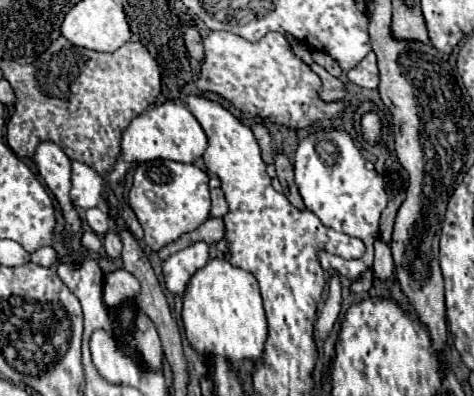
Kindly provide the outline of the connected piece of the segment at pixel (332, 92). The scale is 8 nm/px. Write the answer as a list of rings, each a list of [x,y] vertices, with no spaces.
[[[311,64],[311,68],[321,76],[321,80],[323,80],[323,88],[321,88],[321,98],[323,100],[327,100],[327,102],[331,102],[331,100],[341,100],[347,92],[345,92],[345,84],[339,80],[339,78],[335,78],[335,76],[331,76],[323,66],[319,66],[319,64]]]

